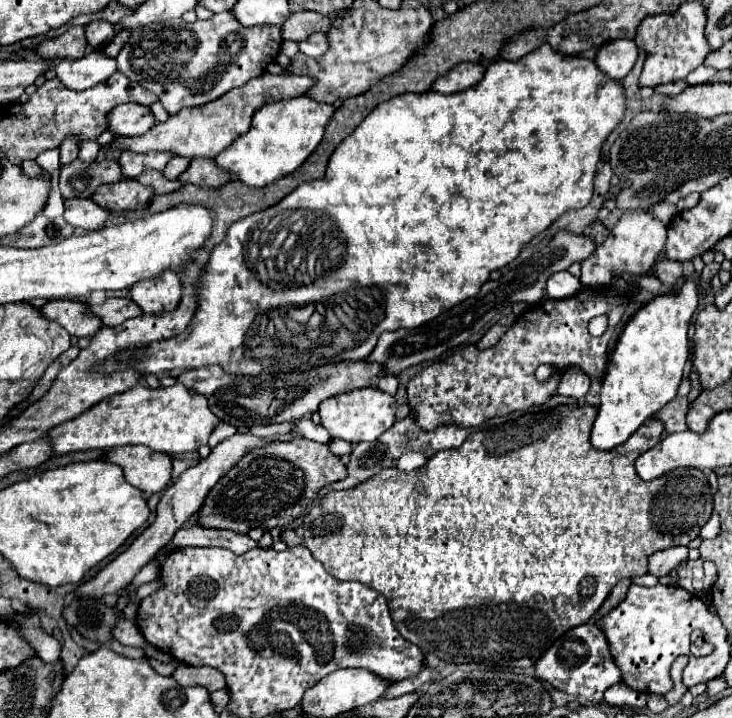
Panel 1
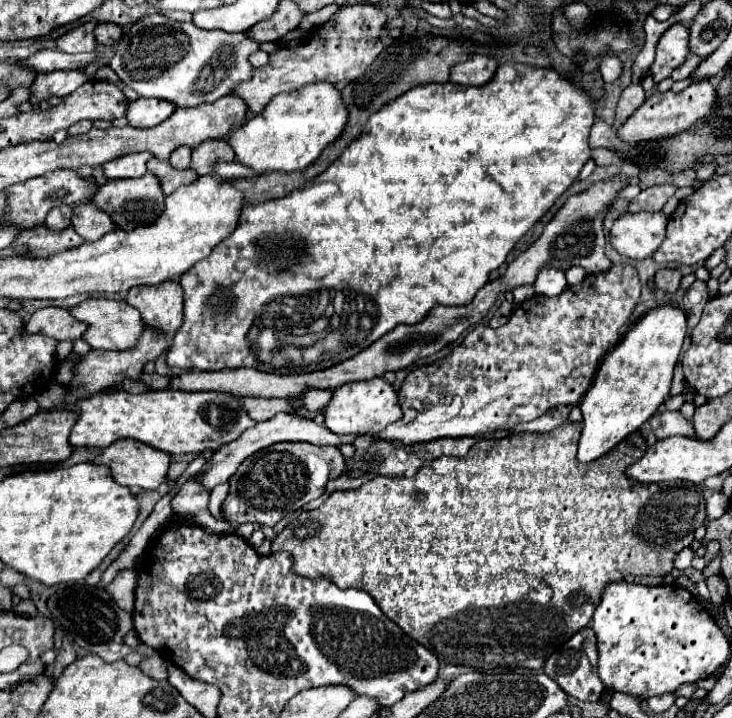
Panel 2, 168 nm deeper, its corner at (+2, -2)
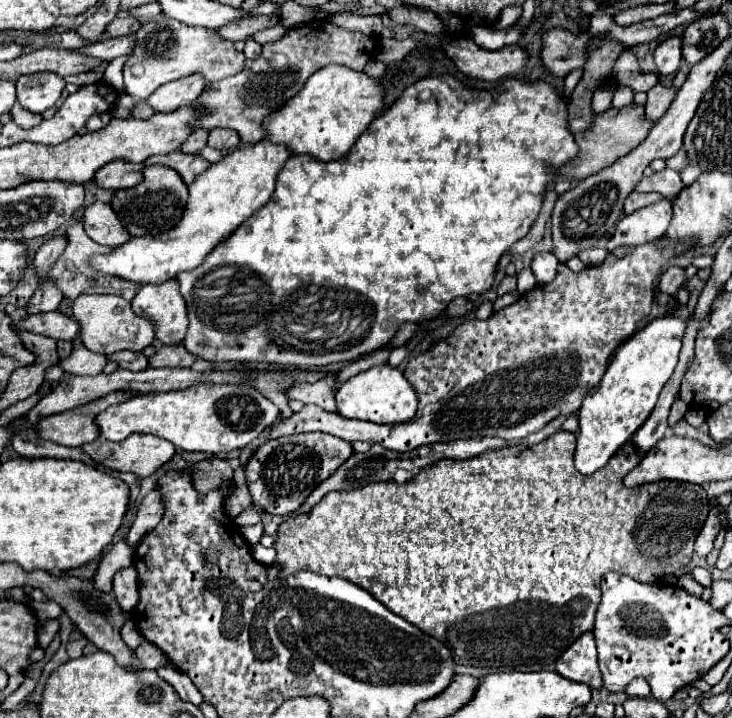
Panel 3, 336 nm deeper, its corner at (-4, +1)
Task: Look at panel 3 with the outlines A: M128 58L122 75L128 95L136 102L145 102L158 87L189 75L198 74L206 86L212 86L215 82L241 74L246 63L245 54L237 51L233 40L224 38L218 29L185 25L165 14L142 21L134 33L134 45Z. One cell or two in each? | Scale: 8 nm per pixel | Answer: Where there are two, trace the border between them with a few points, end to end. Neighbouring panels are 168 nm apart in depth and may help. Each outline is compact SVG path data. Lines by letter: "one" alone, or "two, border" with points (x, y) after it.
A: one

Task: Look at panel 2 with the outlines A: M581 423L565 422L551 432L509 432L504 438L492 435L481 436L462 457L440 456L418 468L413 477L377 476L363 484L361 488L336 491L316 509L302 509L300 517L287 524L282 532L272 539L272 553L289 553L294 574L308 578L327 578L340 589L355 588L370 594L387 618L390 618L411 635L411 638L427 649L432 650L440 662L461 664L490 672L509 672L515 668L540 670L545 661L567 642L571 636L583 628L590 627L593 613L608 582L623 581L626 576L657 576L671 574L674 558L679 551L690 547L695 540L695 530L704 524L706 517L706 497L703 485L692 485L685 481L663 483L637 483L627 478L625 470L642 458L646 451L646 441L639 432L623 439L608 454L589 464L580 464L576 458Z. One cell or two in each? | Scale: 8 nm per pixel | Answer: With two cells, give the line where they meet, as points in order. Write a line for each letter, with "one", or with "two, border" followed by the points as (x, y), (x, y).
A: one

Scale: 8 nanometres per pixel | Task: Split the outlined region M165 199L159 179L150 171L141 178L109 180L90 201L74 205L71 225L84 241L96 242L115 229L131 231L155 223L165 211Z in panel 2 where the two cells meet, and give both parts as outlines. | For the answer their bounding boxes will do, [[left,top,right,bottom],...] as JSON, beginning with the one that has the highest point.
[[91,171,165,231],[71,201,116,242]]

